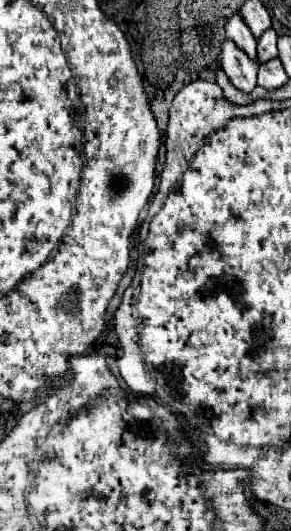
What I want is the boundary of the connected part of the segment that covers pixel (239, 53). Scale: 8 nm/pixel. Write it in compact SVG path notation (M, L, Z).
M226 39L222 43L222 69L228 75L228 79L244 93L250 93L256 87L256 71L258 71L258 59L250 59L240 47L236 47L234 41Z

